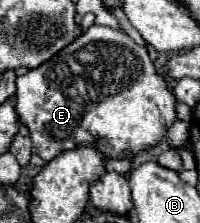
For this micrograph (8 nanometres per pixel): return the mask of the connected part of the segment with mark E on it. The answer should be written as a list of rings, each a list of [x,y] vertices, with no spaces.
[[[94,24],[88,28],[54,58],[34,70],[28,70],[24,76],[18,76],[16,88],[18,120],[28,128],[34,152],[46,162],[64,150],[76,148],[80,142],[96,144],[98,150],[108,158],[124,158],[130,154],[136,156],[140,150],[158,144],[158,140],[176,120],[176,98],[166,88],[164,78],[156,74],[146,48],[136,44],[122,30],[108,26]]]

